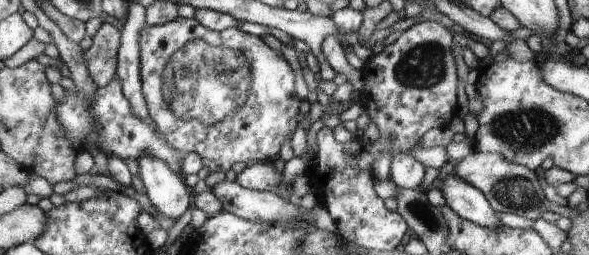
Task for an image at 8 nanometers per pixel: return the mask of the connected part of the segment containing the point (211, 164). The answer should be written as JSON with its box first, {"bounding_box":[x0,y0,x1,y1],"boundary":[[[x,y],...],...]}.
{"bounding_box":[139,17,301,173],"boundary":[[[179,17],[163,25],[146,25],[141,30],[139,54],[142,94],[156,130],[182,154],[199,154],[209,172],[227,173],[235,162],[275,159],[299,124],[301,102],[295,94],[295,74],[282,52],[269,48],[261,37],[236,27],[213,31],[197,20]]]}

